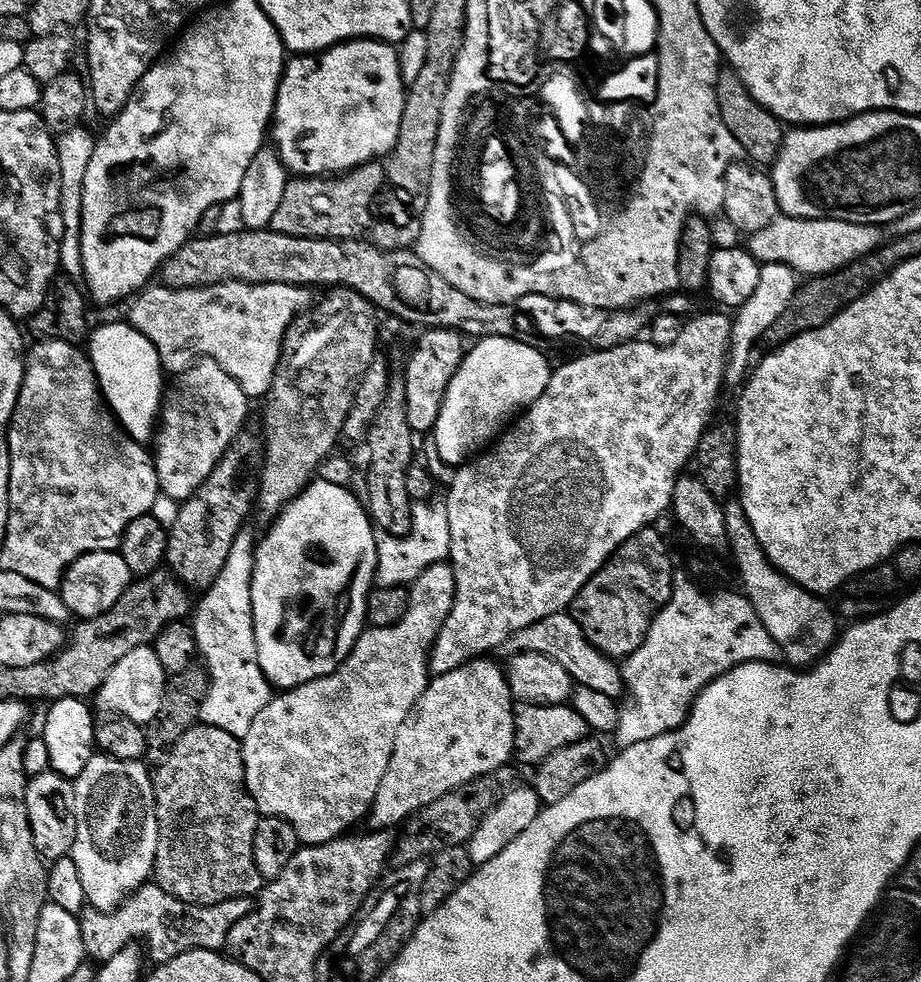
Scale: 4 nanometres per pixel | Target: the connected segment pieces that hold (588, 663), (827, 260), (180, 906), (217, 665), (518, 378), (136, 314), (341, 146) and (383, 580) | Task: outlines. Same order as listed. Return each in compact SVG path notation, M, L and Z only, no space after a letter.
M559 612L550 618L542 618L542 622L534 622L534 626L526 626L526 630L515 632L510 641L513 653L529 652L553 660L581 688L589 688L598 694L606 694L613 698L622 692L622 676L617 665L599 651L582 634L580 627L567 612Z
M780 214L768 226L747 237L746 251L754 259L760 261L761 265L785 264L786 267L792 268L792 271L804 278L826 276L837 272L839 268L846 267L847 264L853 264L856 260L863 260L866 254L870 254L875 248L880 247L882 243L880 232L879 227L870 224L855 224L841 220L799 220Z
M149 882L132 892L113 913L99 913L96 920L96 942L104 946L108 936L144 936L148 952L155 965L162 965L194 949L215 951L216 942L223 943L230 930L252 912L251 897L239 896L210 907L184 904L166 894L159 885Z
M244 525L231 544L230 553L226 563L219 571L218 578L201 595L202 600L195 605L192 614L192 632L195 634L197 651L206 664L208 680L206 676L206 687L201 697L201 704L198 709L198 718L201 723L222 729L232 737L243 740L250 732L250 726L254 719L272 701L274 689L266 680L257 662L257 642L253 630L252 612L252 588L251 572L255 564L255 546L258 536L255 536L251 525Z
M520 338L477 339L476 344L467 349L460 369L454 374L444 394L442 408L438 414L436 427L432 429L431 439L436 439L436 452L444 464L459 466L487 449L527 408L546 390L554 368L536 348L523 344Z
M231 280L226 284L215 284L209 288L166 288L163 286L148 286L139 293L140 300L133 299L132 317L130 323L136 328L153 345L157 350L157 358L160 360L160 366L168 374L179 374L185 372L191 364L195 364L197 360L203 358L213 360L222 366L222 370L226 372L242 388L249 398L267 397L268 390L276 377L276 367L280 364L280 349L284 347L284 336L288 333L290 325L296 321L296 317L301 315L313 303L314 296L307 288L295 288L289 284L242 284L237 280Z
M349 40L343 44L335 44L333 48L326 48L319 54L304 54L299 58L292 58L284 65L284 74L280 77L275 96L275 108L272 111L270 123L270 140L274 145L274 151L279 157L280 163L293 177L296 178L327 178L339 176L346 172L362 167L387 157L398 142L398 130L402 122L402 110L404 109L404 97L406 85L400 73L400 58L397 49L393 45L385 44L382 40Z
M443 500L417 501L412 507L411 530L405 536L385 535L377 541L375 583L381 588L411 585L431 565L445 561L449 554L450 528L447 503Z

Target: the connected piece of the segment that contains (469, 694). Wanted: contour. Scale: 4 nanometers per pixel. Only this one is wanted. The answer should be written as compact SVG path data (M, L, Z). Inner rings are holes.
M492 658L469 660L458 670L450 674L432 676L428 688L420 695L412 712L396 735L392 747L390 766L376 790L370 807L371 827L376 830L392 830L392 827L403 825L415 812L420 812L430 802L450 794L463 784L478 779L480 776L491 776L499 773L500 767L514 756L512 746L513 709L510 707L510 694L506 689L506 676Z

